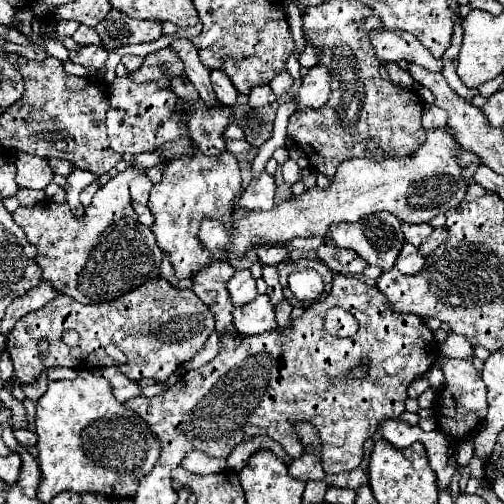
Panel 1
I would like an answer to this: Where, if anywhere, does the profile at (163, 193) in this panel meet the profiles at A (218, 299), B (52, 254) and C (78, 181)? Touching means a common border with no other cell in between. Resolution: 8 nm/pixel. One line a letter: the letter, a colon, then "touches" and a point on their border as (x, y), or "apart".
A: touches (200, 270)
B: touches (155, 240)
C: apart

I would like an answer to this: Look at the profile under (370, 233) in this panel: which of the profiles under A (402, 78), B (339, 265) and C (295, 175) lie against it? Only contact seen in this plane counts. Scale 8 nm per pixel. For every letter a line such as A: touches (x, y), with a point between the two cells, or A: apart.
A: apart
B: touches (348, 248)
C: apart

